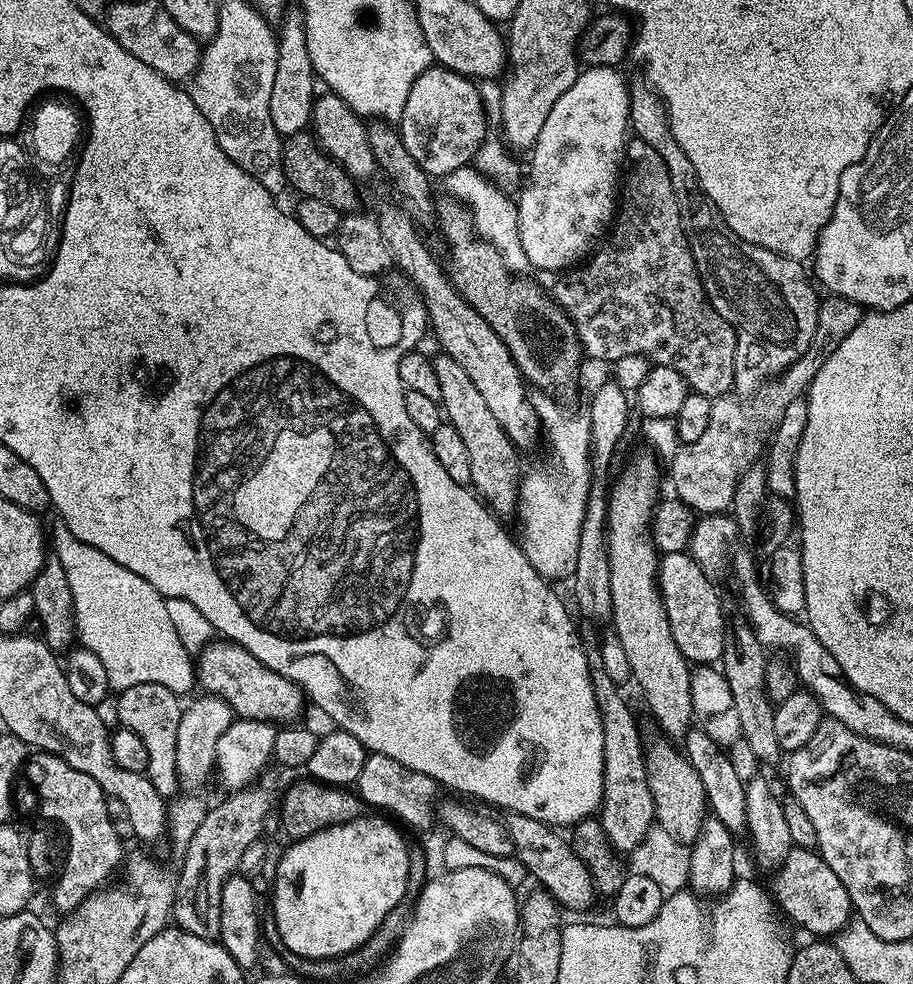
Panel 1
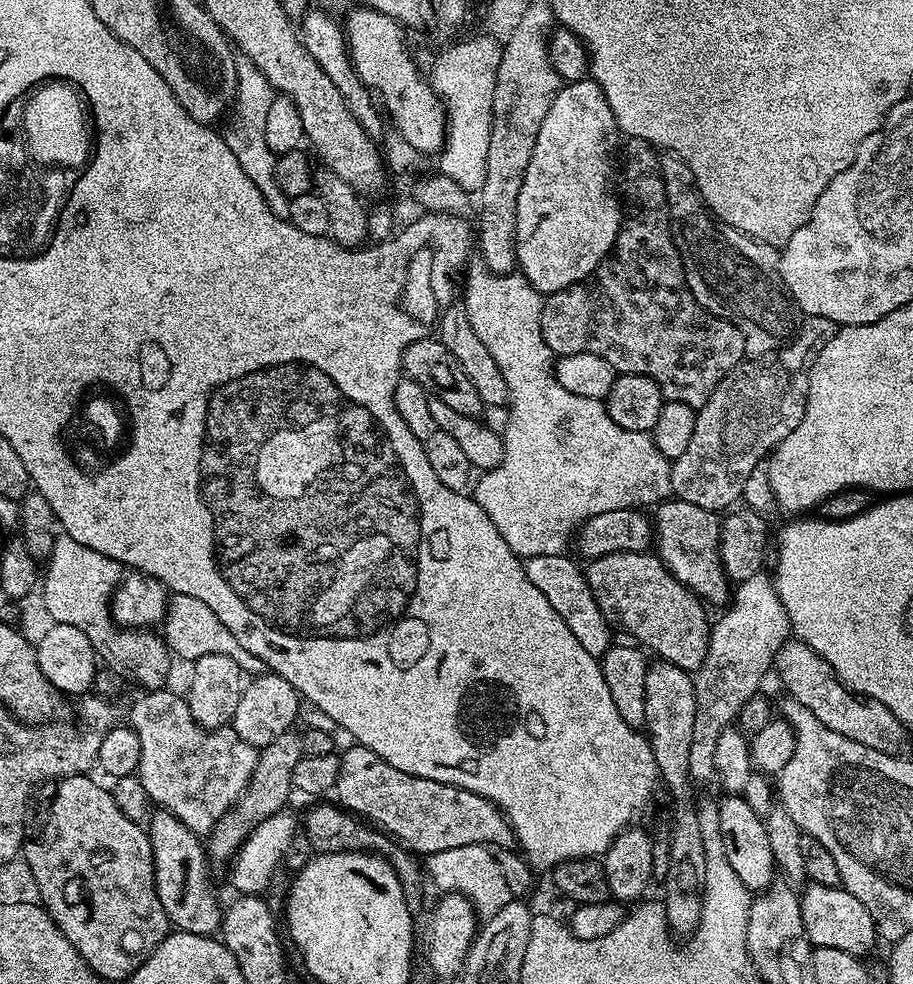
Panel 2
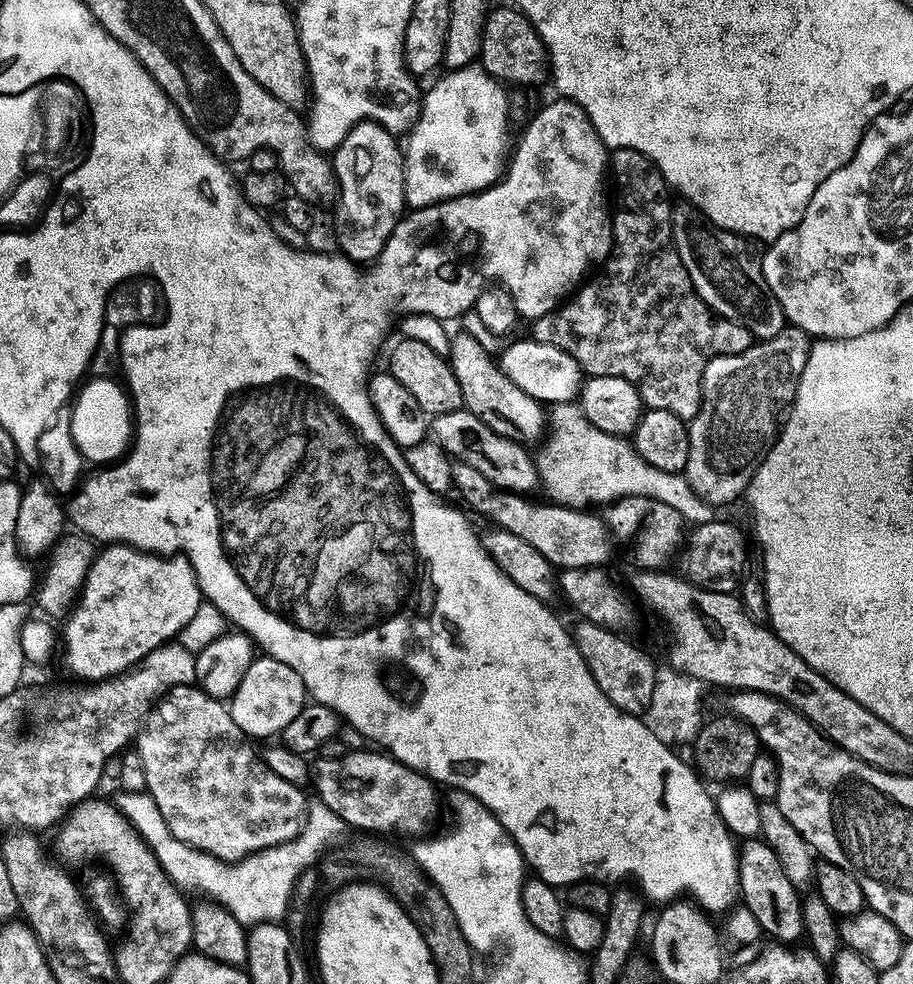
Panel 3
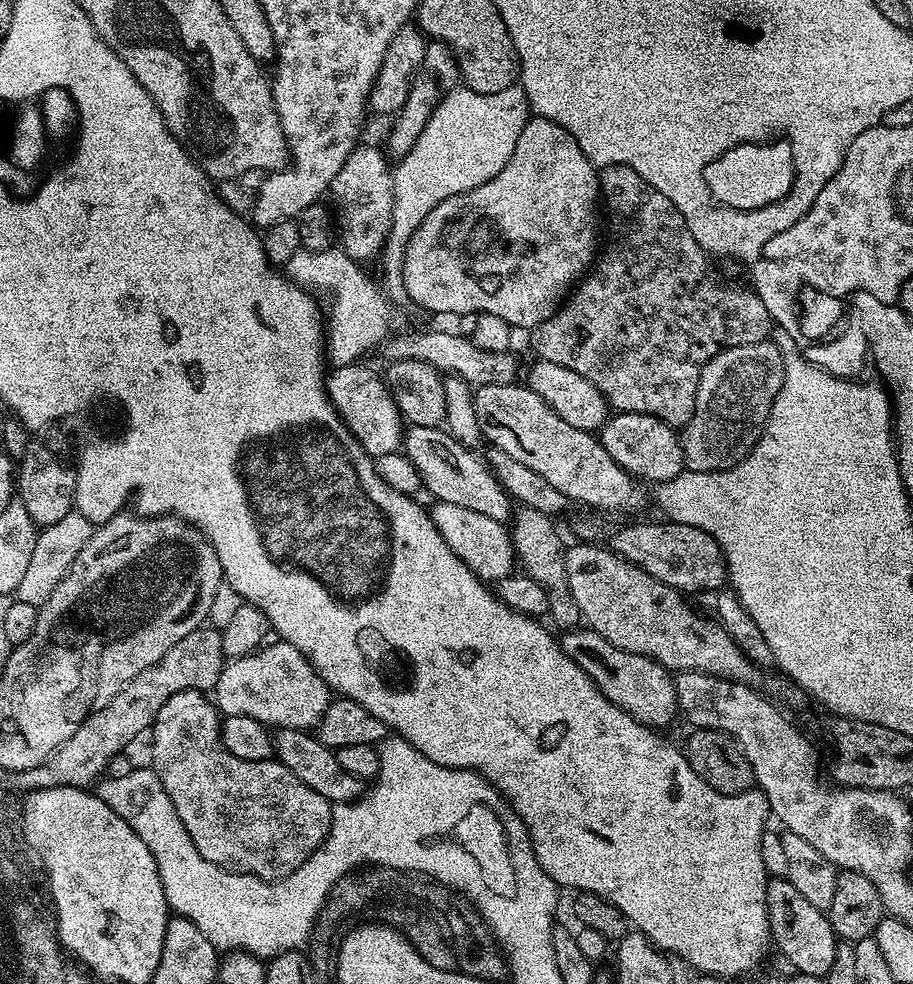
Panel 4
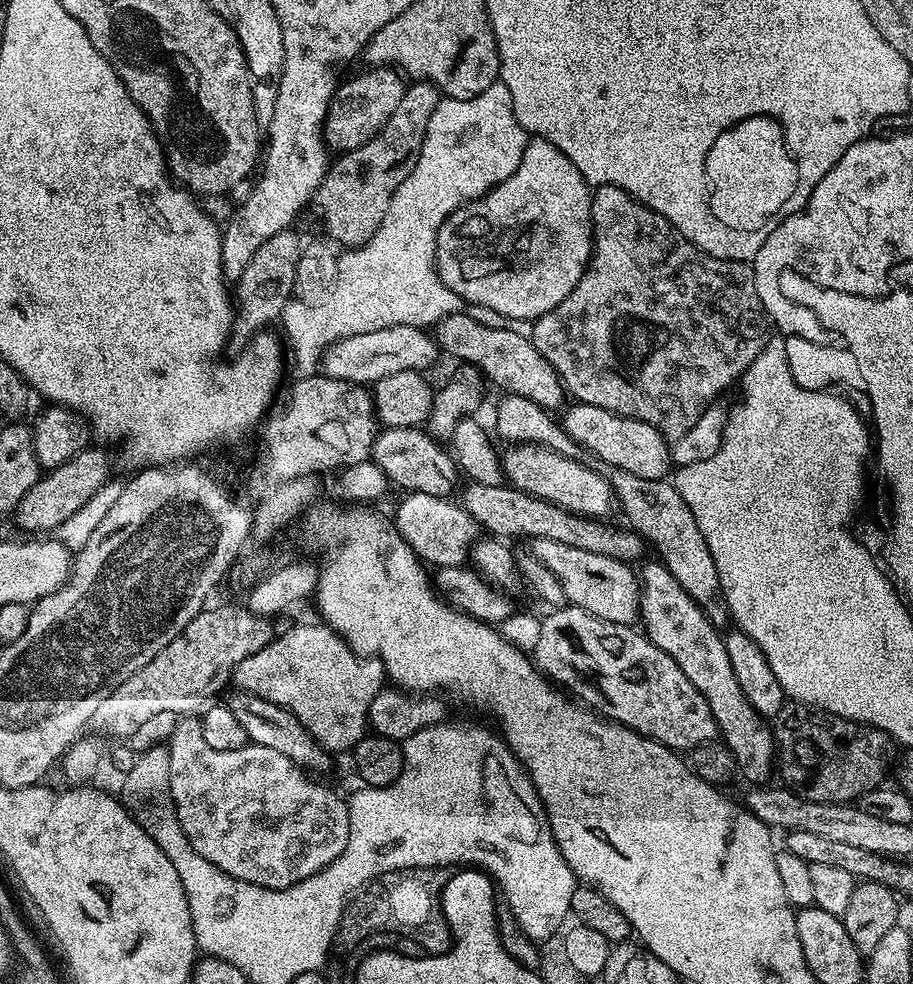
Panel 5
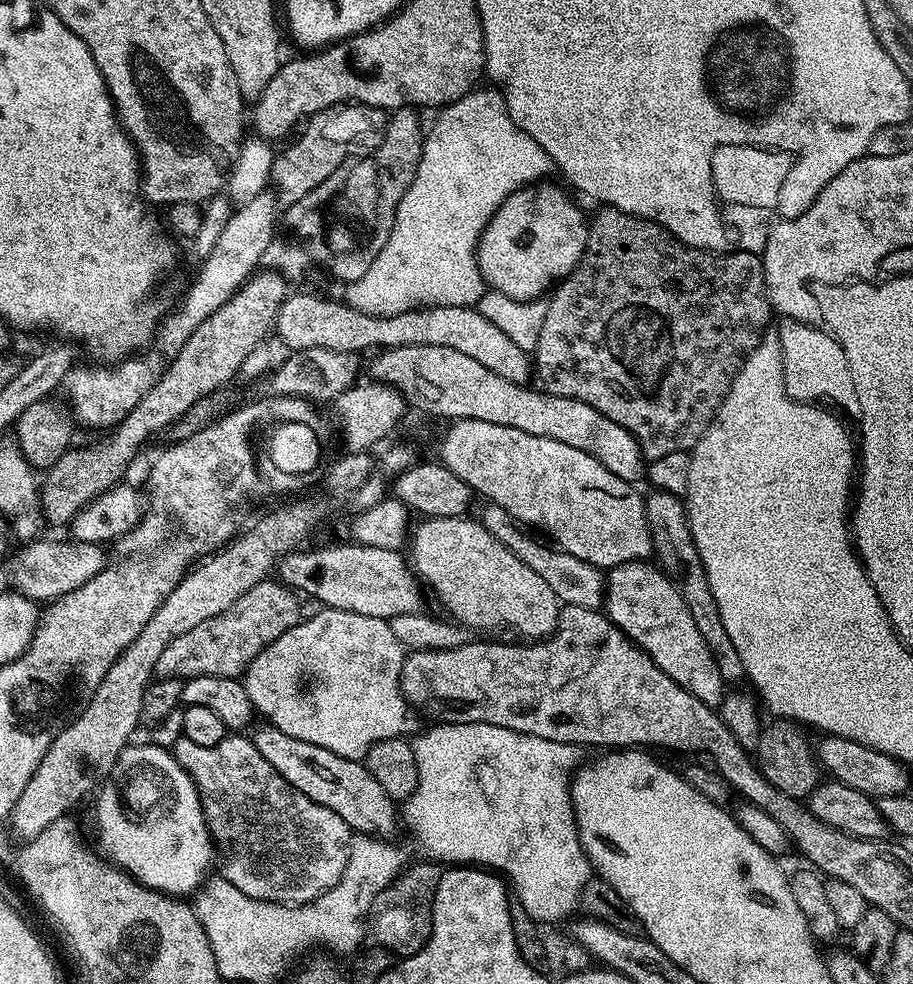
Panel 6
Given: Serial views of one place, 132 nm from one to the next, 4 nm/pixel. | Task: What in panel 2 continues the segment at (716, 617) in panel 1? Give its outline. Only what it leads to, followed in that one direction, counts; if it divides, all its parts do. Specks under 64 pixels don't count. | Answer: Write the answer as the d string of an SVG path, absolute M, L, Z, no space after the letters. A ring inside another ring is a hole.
M651 551L598 556L587 561L586 575L594 602L598 602L598 610L602 610L609 624L619 631L621 628L629 632L633 641L639 642L649 653L653 652L653 657L670 662L689 674L699 670L708 649L709 609L700 597L670 574L659 556Z

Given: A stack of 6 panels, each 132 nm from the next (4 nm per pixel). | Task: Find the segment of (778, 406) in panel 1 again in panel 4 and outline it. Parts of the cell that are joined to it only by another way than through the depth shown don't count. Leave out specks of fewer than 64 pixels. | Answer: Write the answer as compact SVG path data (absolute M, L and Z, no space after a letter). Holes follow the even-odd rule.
M771 339L750 342L746 346L730 346L718 354L714 354L714 358L710 358L710 362L706 362L706 366L700 372L700 381L698 382L696 401L694 402L694 414L690 418L690 422L684 425L682 435L680 436L680 445L684 451L685 469L689 472L721 472L723 468L731 468L736 461L744 459L744 457L751 452L752 447L756 445L756 439L762 434L764 423L768 421L768 415L774 406L774 398L778 394L778 390L782 386L783 381L784 359L780 353L779 346L777 346L777 344L773 344Z

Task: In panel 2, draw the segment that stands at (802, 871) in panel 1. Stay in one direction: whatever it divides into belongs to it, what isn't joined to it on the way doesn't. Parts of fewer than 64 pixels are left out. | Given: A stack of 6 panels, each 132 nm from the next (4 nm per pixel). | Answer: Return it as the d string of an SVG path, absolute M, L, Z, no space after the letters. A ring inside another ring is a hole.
M809 883L799 893L802 926L806 926L806 934L813 948L829 948L830 950L846 950L846 954L867 957L867 952L878 944L874 918L870 918L870 910L854 898L843 886L822 886Z

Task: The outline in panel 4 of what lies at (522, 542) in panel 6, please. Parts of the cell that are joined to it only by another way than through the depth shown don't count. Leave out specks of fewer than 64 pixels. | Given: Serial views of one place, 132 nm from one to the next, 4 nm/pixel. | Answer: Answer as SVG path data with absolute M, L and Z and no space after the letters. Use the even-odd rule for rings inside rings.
M576 542L573 548L571 546L565 551L564 556L565 578L568 579L570 594L580 611L580 619L592 631L606 638L606 642L630 654L642 654L656 660L672 674L705 672L711 676L721 676L724 680L732 680L735 684L752 686L757 683L755 680L759 678L761 669L736 645L734 638L726 634L719 622L699 616L675 588L658 582L658 578L650 578L646 570L623 560L617 552L596 542Z

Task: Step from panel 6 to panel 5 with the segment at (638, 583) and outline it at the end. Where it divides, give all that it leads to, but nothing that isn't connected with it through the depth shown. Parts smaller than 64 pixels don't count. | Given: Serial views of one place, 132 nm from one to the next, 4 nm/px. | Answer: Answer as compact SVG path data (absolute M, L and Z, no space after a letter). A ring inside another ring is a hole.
M652 558L649 564L641 563L638 568L640 581L640 618L642 631L674 662L678 662L678 670L690 678L690 686L702 694L710 714L714 714L716 730L722 744L733 756L739 775L749 780L748 784L760 786L768 775L774 772L774 736L765 721L745 700L742 690L738 690L738 681L734 679L734 669L730 666L730 658L726 655L723 635L708 621L703 607L697 604L678 581L674 574L666 570L659 559Z

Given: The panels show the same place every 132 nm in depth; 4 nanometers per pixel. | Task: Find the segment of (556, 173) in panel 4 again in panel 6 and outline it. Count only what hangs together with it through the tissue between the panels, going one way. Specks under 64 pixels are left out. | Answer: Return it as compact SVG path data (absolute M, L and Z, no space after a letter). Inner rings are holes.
M537 182L511 192L476 244L476 265L485 285L515 300L543 297L544 291L576 269L586 250L586 215L558 185L548 183L552 182Z

